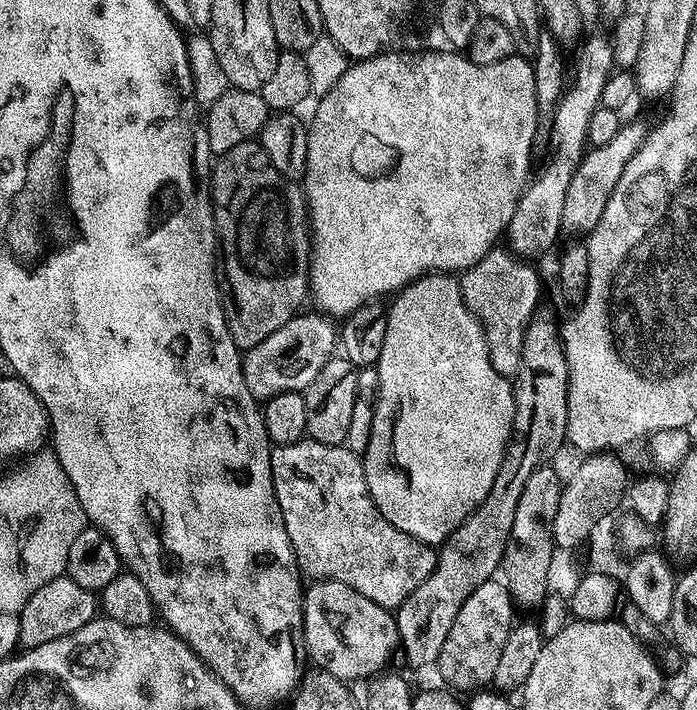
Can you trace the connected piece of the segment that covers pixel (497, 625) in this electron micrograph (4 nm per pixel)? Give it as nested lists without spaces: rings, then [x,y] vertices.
[[[496,578],[482,582],[482,586],[475,588],[462,602],[462,608],[458,610],[434,663],[436,668],[440,667],[440,676],[449,684],[445,684],[449,689],[472,694],[491,685],[508,630],[514,624],[512,612],[512,599],[503,583]]]

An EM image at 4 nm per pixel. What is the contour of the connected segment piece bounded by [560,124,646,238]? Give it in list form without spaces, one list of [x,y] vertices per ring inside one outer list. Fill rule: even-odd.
[[[640,124],[625,125],[606,146],[589,147],[585,151],[580,165],[572,171],[570,186],[566,186],[566,198],[562,202],[561,233],[572,235],[572,238],[587,237],[589,232],[598,226],[602,218],[602,210],[606,210],[606,202],[610,202],[610,194],[614,194],[614,186],[618,178],[622,178],[622,170],[630,162],[633,154],[644,143],[646,128]]]

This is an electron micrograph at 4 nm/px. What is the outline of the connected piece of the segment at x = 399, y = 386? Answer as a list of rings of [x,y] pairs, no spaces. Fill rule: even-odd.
[[[425,274],[419,280],[414,280],[401,288],[393,304],[387,305],[386,342],[382,342],[382,354],[379,362],[374,366],[378,374],[378,390],[376,391],[376,409],[368,448],[362,457],[366,486],[370,490],[373,502],[385,518],[398,530],[410,534],[425,546],[439,546],[448,539],[453,531],[464,520],[465,516],[476,505],[484,500],[490,486],[498,472],[498,466],[504,457],[504,450],[512,430],[514,416],[513,381],[507,376],[498,374],[490,362],[490,354],[486,346],[484,329],[476,316],[465,306],[460,297],[460,283],[452,274]]]

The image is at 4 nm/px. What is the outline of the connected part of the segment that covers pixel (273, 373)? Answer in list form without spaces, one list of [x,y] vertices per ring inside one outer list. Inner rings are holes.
[[[297,314],[291,320],[287,320],[282,326],[266,338],[256,340],[253,348],[249,352],[245,351],[242,356],[244,381],[250,390],[250,394],[257,402],[266,402],[271,396],[277,396],[283,392],[303,392],[306,386],[314,380],[318,370],[333,359],[334,353],[338,348],[338,332],[334,327],[333,321],[323,314],[316,316],[303,316]]]

